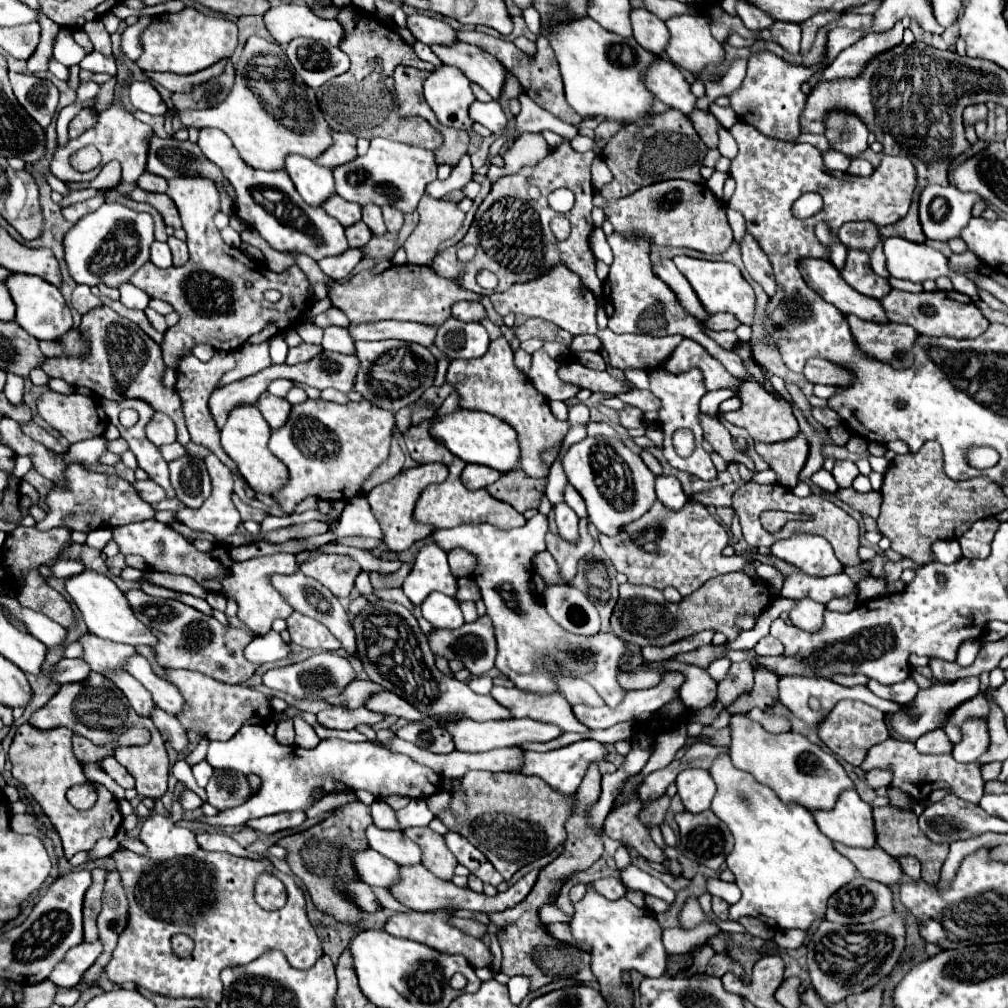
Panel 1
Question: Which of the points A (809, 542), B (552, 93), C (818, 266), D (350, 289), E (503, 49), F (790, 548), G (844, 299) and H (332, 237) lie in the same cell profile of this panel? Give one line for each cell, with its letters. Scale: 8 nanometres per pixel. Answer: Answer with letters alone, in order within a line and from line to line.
A F
B E
C G
D
H

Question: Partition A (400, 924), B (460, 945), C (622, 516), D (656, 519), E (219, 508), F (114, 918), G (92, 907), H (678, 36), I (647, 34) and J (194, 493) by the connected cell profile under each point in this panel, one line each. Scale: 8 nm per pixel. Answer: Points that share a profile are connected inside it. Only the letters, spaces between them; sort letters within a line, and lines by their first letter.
A B
C
D
E
F
G
H
I
J

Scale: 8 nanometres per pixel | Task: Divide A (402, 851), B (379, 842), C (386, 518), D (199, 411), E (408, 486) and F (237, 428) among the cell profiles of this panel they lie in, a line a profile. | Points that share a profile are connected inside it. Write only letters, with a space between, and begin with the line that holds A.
A B
C E
D
F

